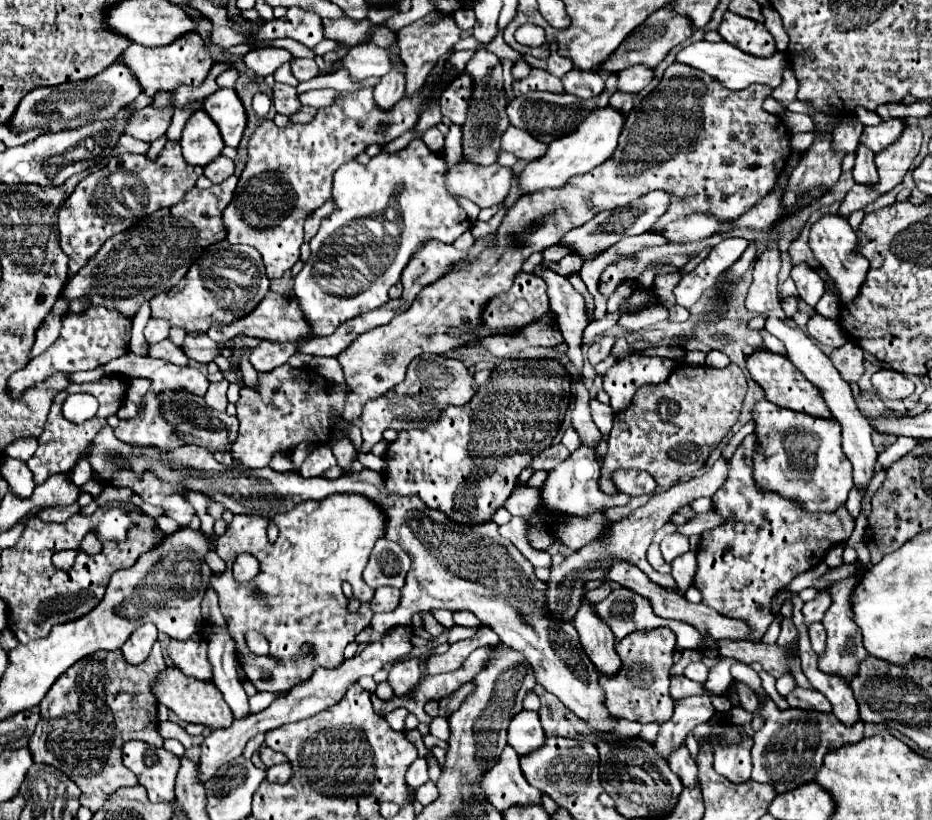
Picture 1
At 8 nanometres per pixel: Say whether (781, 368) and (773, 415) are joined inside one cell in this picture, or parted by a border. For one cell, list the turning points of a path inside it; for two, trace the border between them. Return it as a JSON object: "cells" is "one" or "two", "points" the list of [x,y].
{"cells":"two","points":[[765,399],[777,406],[781,406],[781,408],[809,414],[809,416],[822,418],[823,420],[836,421]]}

